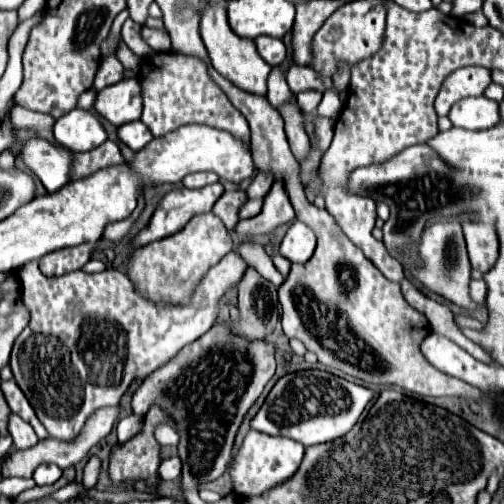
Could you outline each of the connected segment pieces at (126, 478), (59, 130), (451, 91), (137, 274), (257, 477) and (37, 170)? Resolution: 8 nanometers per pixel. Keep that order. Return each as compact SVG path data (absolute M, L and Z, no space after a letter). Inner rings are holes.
M153 404L149 408L149 412L145 414L145 420L143 420L143 428L137 436L133 436L131 440L123 442L113 454L111 454L111 462L109 462L109 478L113 482L137 482L141 480L147 488L155 490L159 486L159 474L157 474L157 468L161 464L161 444L155 440L155 428L159 424L169 424L169 426L175 426L173 424L173 418L161 410L161 406Z
M75 108L73 112L61 116L55 122L53 134L59 144L75 152L97 148L107 140L107 130L103 128L99 116L83 108Z
M467 66L453 72L441 86L435 100L435 110L439 116L447 116L449 108L463 98L483 96L485 88L491 84L491 72L481 66Z
M213 212L197 214L183 230L137 248L129 262L129 276L137 284L137 290L151 300L187 302L189 294L205 276L205 272L215 266L227 252L231 252L231 248L233 242L225 224L221 224Z
M251 430L245 436L245 442L243 442L239 454L233 458L233 464L229 466L235 494L239 494L239 496L261 496L263 492L283 484L285 480L289 480L297 472L303 456L305 456L303 444L299 444L291 438L269 436L269 434L261 434L257 430Z
M29 138L19 142L19 156L23 164L43 182L49 194L57 192L69 182L71 154L67 150L41 138Z

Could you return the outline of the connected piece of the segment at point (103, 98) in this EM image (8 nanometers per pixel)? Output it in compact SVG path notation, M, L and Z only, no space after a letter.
M137 78L121 80L113 86L103 88L97 94L95 102L95 110L115 126L139 120L141 108L143 108L141 84Z

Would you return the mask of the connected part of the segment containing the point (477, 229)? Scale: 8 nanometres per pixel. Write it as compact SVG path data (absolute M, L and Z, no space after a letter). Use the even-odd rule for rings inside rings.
M465 220L463 234L467 240L471 266L481 272L487 272L489 268L493 268L499 256L499 242L497 242L497 232L493 224L479 222L479 220Z

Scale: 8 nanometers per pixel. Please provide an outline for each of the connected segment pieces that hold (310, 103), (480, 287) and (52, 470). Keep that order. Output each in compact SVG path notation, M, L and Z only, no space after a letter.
M305 90L305 92L299 92L297 94L297 102L301 104L301 108L305 110L305 112L315 112L315 108L317 108L317 104L321 102L321 92L317 92L317 90Z
M473 280L471 282L471 298L479 304L485 304L485 296L487 296L487 284L485 280Z
M41 464L33 474L33 480L37 482L37 486L55 484L59 478L61 478L61 470L55 464Z

